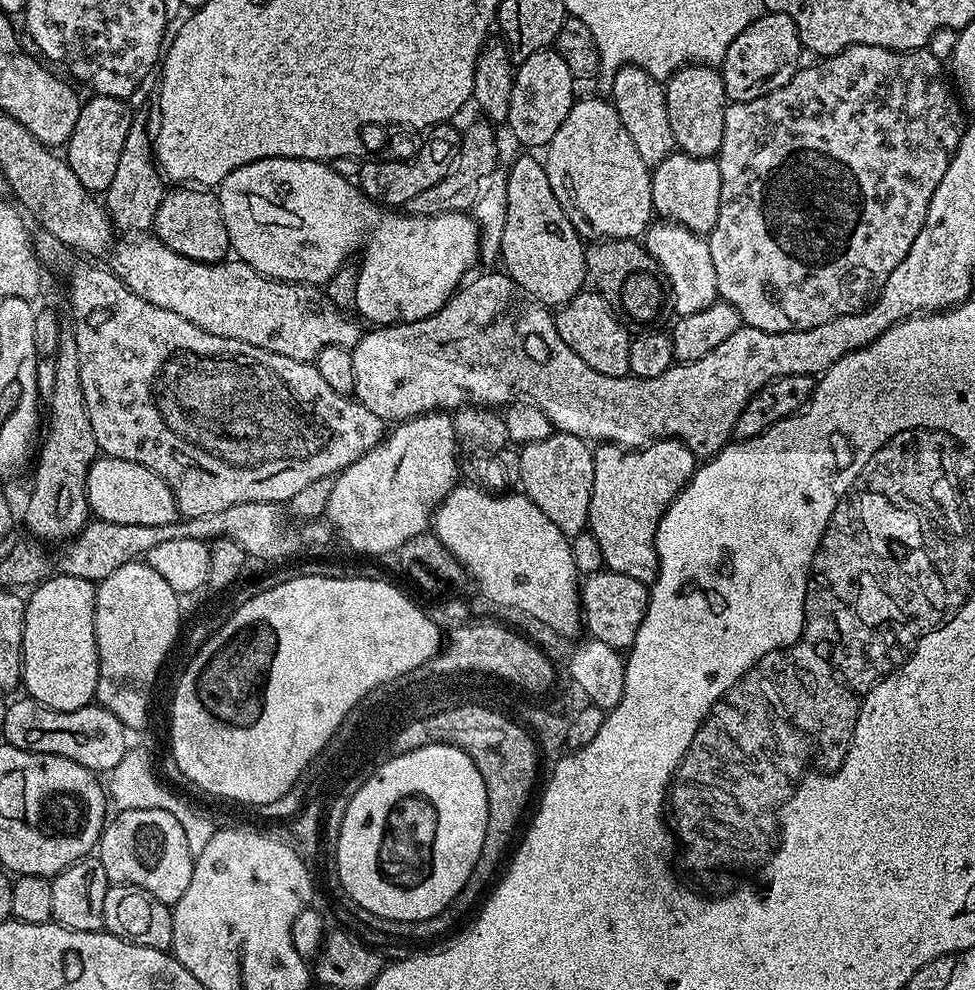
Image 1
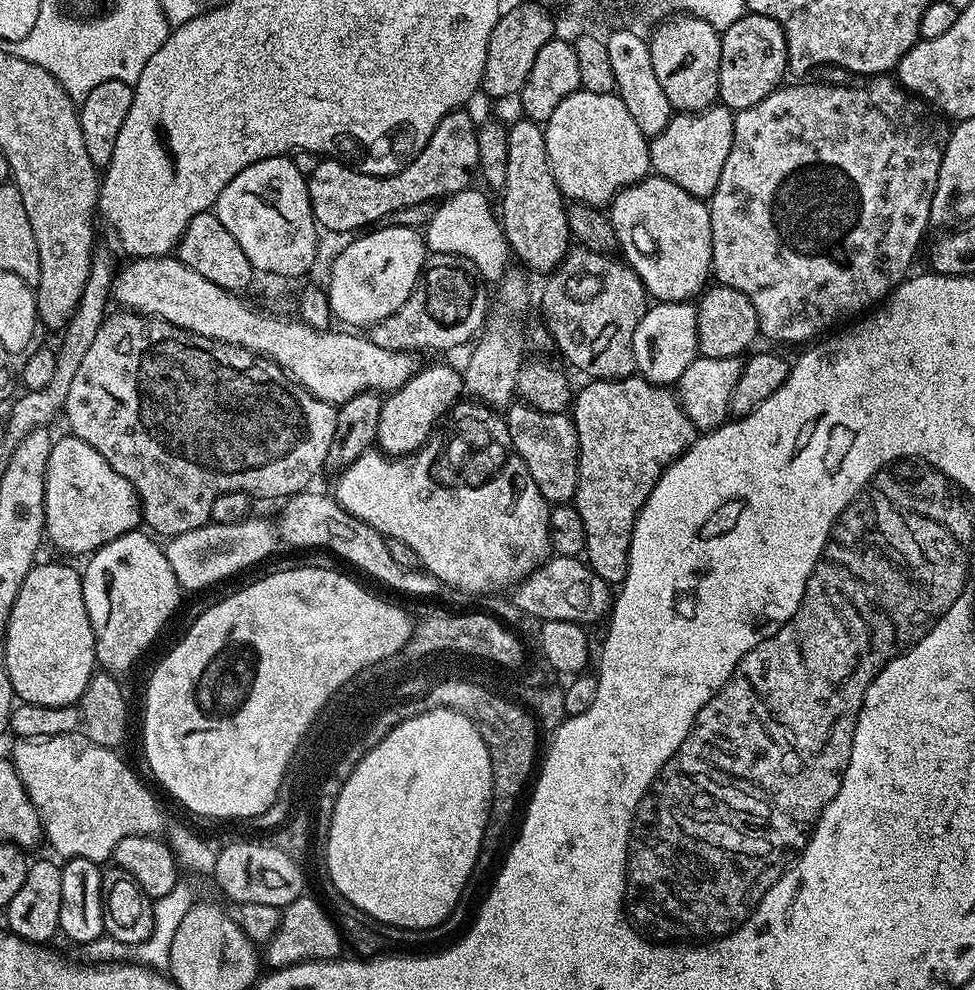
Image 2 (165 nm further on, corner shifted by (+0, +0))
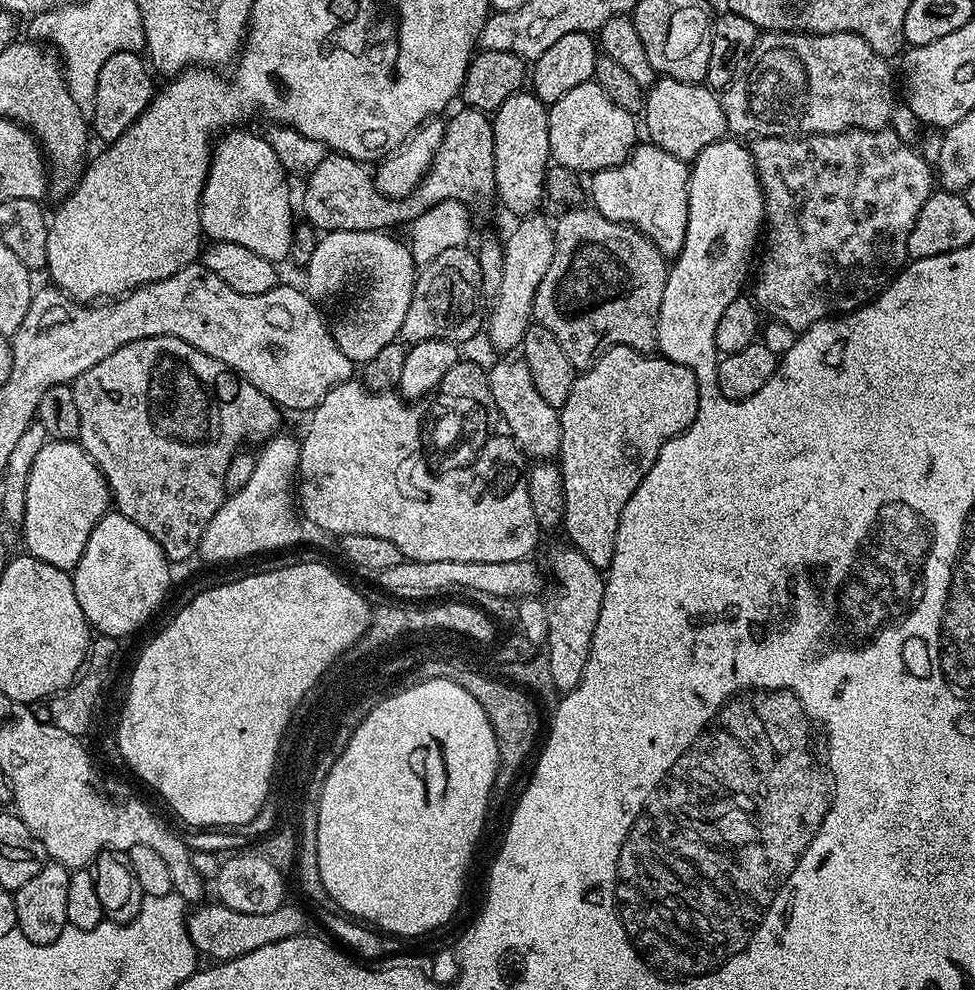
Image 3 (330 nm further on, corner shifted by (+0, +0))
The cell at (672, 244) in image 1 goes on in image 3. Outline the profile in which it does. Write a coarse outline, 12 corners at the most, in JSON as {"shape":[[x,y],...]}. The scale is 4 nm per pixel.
{"shape":[[637,143],[590,204],[666,258],[686,242],[685,161]]}

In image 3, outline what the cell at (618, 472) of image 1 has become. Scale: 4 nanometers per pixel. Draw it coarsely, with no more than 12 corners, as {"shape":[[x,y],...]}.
{"shape":[[621,344],[558,409],[562,532],[612,564],[618,518],[695,424],[689,368]]}

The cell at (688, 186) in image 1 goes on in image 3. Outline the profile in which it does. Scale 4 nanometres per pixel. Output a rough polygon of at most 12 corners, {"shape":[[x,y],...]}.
{"shape":[[665,76],[647,89],[647,139],[685,162],[725,139],[721,97]]}

